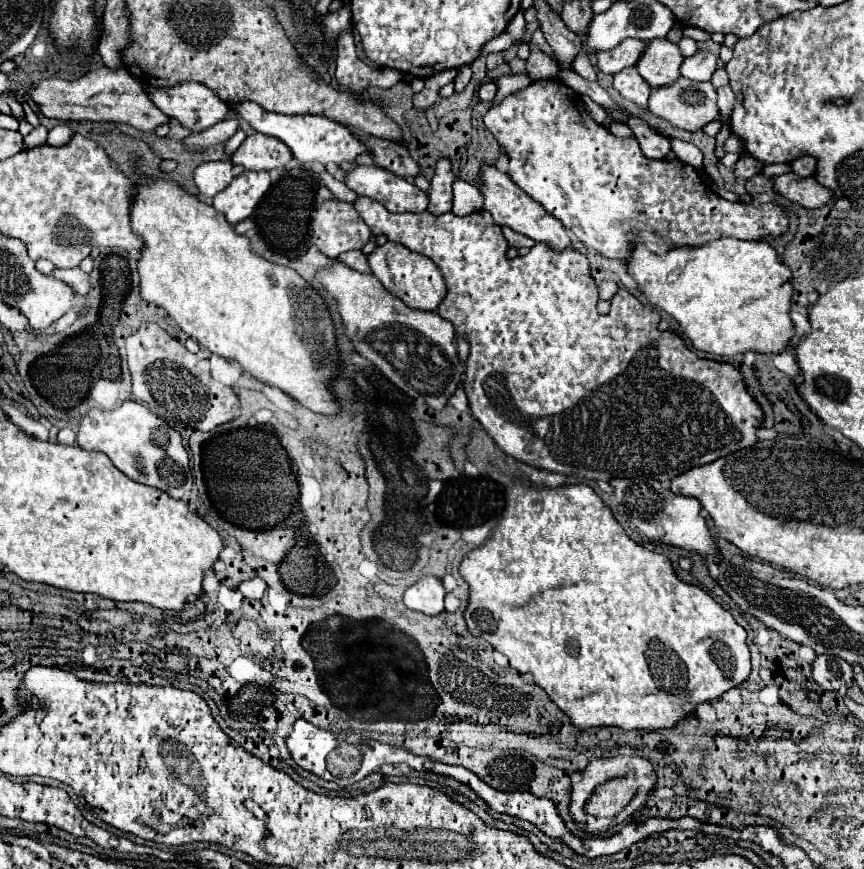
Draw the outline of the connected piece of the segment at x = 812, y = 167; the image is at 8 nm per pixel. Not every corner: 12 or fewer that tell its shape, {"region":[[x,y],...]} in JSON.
{"region":[[798,157],[790,167],[798,175],[816,173],[816,157]]}

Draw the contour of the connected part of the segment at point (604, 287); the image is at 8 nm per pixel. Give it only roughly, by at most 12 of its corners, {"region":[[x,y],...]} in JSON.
{"region":[[614,281],[598,285],[600,299],[612,299],[618,293]]}

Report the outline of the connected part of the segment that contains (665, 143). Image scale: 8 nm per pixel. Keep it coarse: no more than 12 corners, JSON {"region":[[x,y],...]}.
{"region":[[630,115],[626,125],[650,159],[664,159],[670,139],[652,131],[644,119]]}

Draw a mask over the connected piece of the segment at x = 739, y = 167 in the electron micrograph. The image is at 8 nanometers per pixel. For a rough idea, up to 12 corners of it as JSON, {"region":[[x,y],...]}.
{"region":[[742,153],[734,165],[734,175],[750,179],[762,165],[748,153]]}

